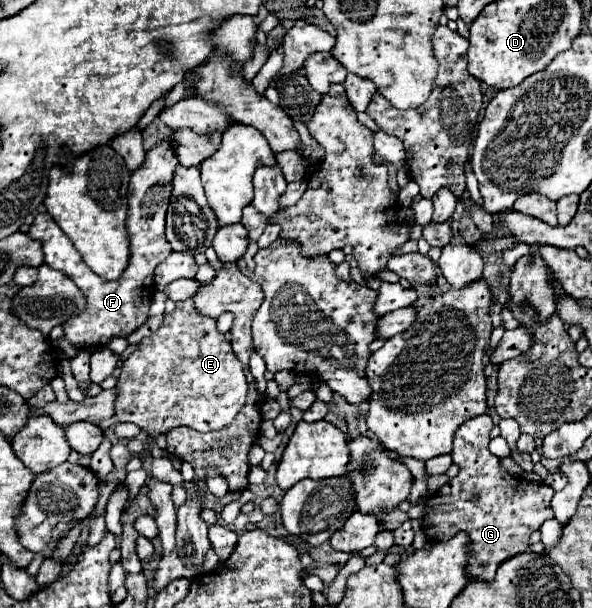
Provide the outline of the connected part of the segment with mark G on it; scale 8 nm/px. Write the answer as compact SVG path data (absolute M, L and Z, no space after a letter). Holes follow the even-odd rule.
M479 415L457 429L451 457L459 465L459 473L427 499L421 521L429 541L449 541L459 531L465 531L469 537L467 577L487 583L493 581L495 571L503 561L527 551L529 535L537 531L543 521L553 517L551 499L555 495L549 485L529 483L501 471L499 459L491 455L487 447L491 427L491 417ZM487 478L493 479L487 483ZM475 495L477 501L471 501Z

